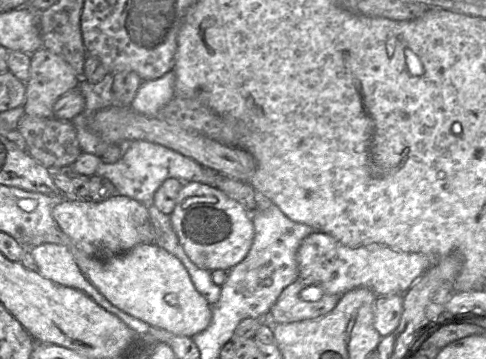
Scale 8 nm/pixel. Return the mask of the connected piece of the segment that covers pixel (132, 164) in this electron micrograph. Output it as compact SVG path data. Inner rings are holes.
M133 140L123 146L120 160L113 164L100 163L95 174L106 178L114 186L116 195L126 196L142 203L147 209L153 204L155 192L162 183L175 178L182 183L198 182L206 185L215 182L215 170L205 168L190 158L162 145L144 140Z

